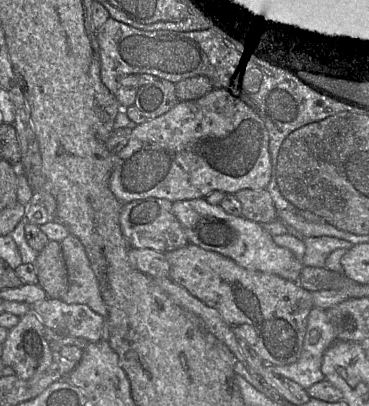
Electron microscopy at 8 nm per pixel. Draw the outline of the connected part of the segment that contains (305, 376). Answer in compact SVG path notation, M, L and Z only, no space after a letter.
M313 306L307 318L306 333L301 355L289 365L270 365L267 367L307 390L325 377L321 365L325 351L335 341L335 332L329 322L326 309Z

